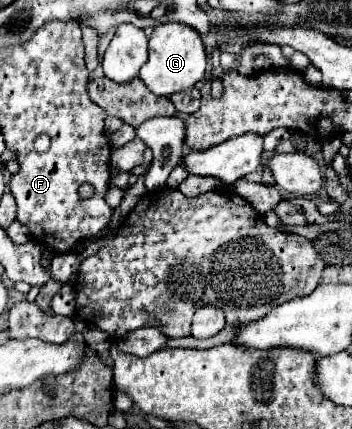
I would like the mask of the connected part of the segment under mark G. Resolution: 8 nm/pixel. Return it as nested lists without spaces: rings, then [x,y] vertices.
[[[167,22],[155,26],[149,38],[149,60],[141,66],[139,78],[153,94],[171,96],[175,92],[183,92],[195,86],[203,78],[205,64],[207,58],[205,58],[205,46],[201,42],[201,36],[197,36],[193,28],[187,28],[177,22]]]

